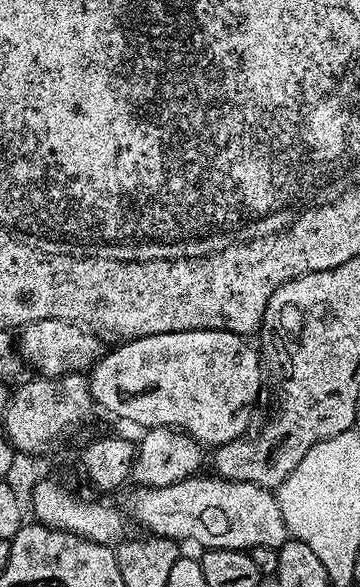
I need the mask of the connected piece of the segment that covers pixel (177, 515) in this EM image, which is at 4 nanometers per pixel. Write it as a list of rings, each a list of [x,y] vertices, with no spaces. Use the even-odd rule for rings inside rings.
[[[215,474],[204,475],[189,476],[182,482],[174,482],[174,486],[137,487],[136,492],[128,496],[127,515],[133,521],[136,519],[151,535],[164,536],[167,540],[177,542],[193,540],[194,543],[201,544],[199,547],[204,550],[210,548],[239,548],[241,550],[273,548],[278,550],[289,540],[288,527],[282,518],[282,510],[276,501],[275,491],[262,486],[254,486],[250,482],[223,480]]]

